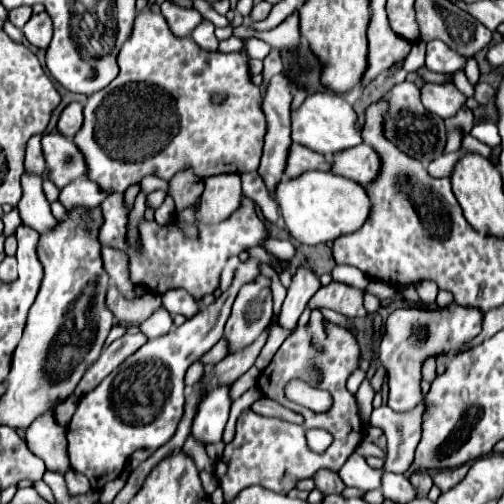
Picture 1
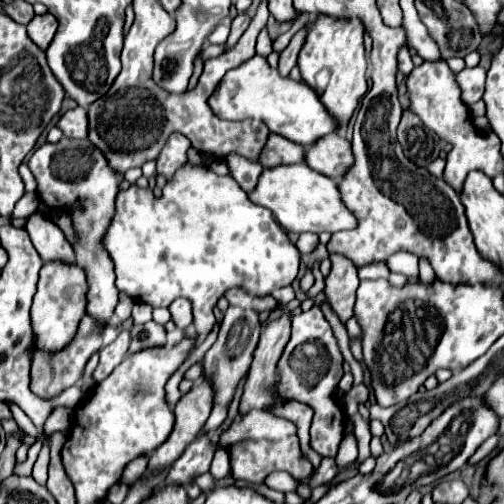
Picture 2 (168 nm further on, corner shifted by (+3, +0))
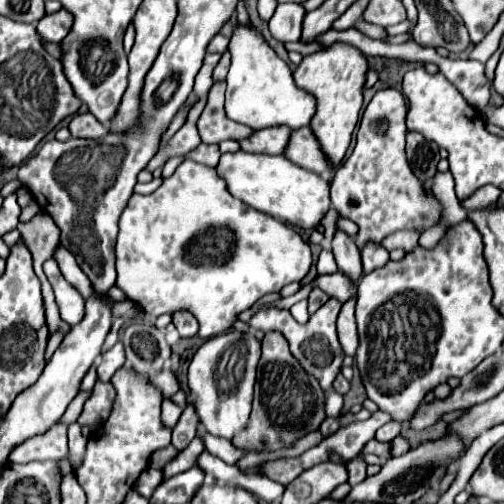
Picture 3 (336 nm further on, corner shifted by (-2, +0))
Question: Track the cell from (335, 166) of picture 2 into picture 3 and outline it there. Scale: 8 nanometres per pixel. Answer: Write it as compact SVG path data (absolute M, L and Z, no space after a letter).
M302 127L298 131L292 131L290 143L288 143L284 155L292 163L322 175L326 181L330 181L334 175L334 165L326 159L326 153L318 149L318 139L310 131L310 127Z

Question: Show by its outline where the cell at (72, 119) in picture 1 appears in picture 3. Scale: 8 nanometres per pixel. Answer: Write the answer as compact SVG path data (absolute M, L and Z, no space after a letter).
M82 113L82 115L76 115L72 121L70 121L70 133L72 137L84 137L84 139L96 139L96 137L102 137L108 129L106 125L102 125L92 113Z

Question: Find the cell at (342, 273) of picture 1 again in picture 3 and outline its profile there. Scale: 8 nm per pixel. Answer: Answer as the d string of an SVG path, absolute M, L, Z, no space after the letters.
M323 249L321 251L316 267L319 274L332 274L338 270L331 250Z

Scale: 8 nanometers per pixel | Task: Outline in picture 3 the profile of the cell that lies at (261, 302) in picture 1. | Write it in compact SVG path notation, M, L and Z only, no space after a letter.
M226 331L208 339L194 355L188 369L188 387L196 395L196 411L208 433L232 439L246 427L252 393L256 383L256 365L260 359L260 341L252 331Z

